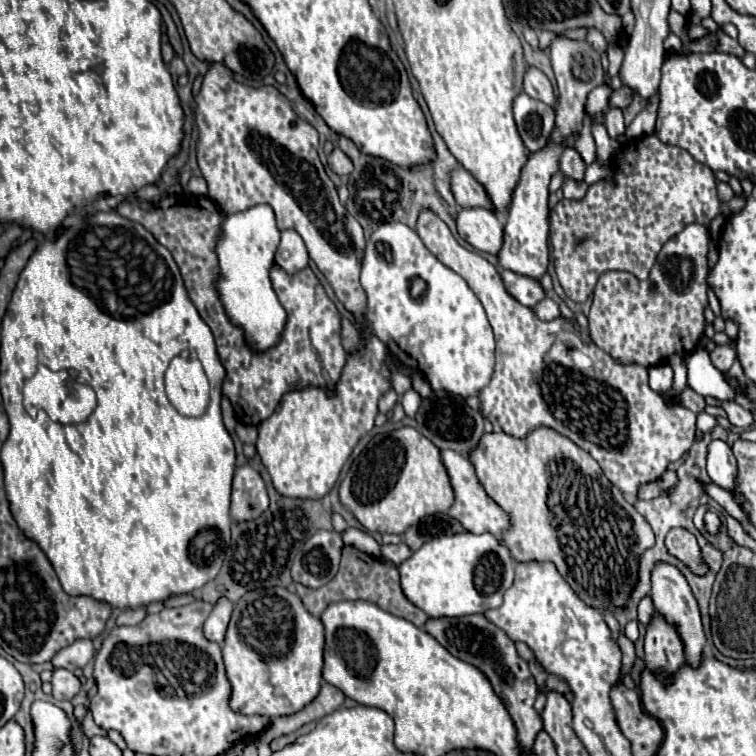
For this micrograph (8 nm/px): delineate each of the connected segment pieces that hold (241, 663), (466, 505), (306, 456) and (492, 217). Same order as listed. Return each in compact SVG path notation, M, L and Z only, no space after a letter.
M280 586L246 592L234 606L222 644L226 676L232 684L230 708L268 718L300 712L320 692L322 648L322 622L304 608L296 594Z
M442 450L442 464L448 472L448 478L450 478L450 484L452 484L452 490L454 490L454 504L450 508L450 516L456 518L458 522L462 522L462 526L470 532L492 532L492 536L500 536L504 528L508 528L508 516L506 512L484 492L484 488L480 486L478 478L476 478L476 472L472 468L472 462L468 458L464 458L462 454L458 452L452 452L452 450Z
M370 334L370 338L364 340L362 344L364 348L358 354L348 356L334 398L328 398L326 392L320 388L304 388L304 390L288 392L282 398L276 412L258 426L256 450L278 494L288 498L304 498L304 500L324 498L334 488L340 470L348 460L348 456L352 454L356 442L374 428L374 418L378 414L378 400L386 390L390 390L390 370L384 364L386 346L376 336Z
M462 208L456 218L456 228L460 238L476 250L498 254L504 224L500 224L500 218L494 212L486 208Z

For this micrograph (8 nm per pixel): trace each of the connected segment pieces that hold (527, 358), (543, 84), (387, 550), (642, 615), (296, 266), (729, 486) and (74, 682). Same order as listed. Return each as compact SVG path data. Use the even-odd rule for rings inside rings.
M422 212L418 218L418 236L426 244L426 248L450 270L460 274L476 298L482 302L488 322L494 330L496 338L496 370L492 374L490 386L482 388L480 412L496 432L504 432L508 436L524 438L528 432L536 428L552 428L562 436L570 438L576 446L586 450L602 468L604 476L628 498L634 500L640 486L654 482L662 476L670 462L678 460L688 452L696 442L696 414L686 410L680 404L666 402L660 392L654 392L648 384L648 368L642 364L622 364L616 358L608 356L600 350L590 336L584 336L574 320L556 318L544 322L532 312L532 308L522 306L518 300L508 296L504 282L500 280L500 272L488 260L478 254L462 248L448 226L434 214Z
M528 68L526 76L524 76L524 92L548 106L556 106L556 94L554 88L550 84L550 80L538 70L538 68Z
M400 542L396 546L382 546L382 556L392 562L392 564L402 564L404 560L408 560L408 556L412 556L412 550L408 548L408 544Z
M646 596L642 602L640 602L640 606L638 606L638 622L640 624L644 624L644 626L648 626L650 622L652 622L652 618L654 618L654 604L652 604L652 600Z
M284 230L274 262L288 274L296 274L308 266L308 252L298 232Z
M714 440L708 448L708 476L710 480L720 486L722 490L726 490L734 502L738 506L744 506L744 496L740 496L740 492L736 492L736 474L738 474L738 466L736 466L736 458L732 456L732 450L726 442L722 440Z
M64 668L54 670L52 678L52 696L56 700L72 700L80 692L80 680Z

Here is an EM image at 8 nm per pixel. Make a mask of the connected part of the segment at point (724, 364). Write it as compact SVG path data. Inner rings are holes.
M732 340L730 344L716 346L716 348L710 352L710 358L712 358L712 364L714 364L720 372L728 372L730 366L734 364L734 360L736 360L736 342Z

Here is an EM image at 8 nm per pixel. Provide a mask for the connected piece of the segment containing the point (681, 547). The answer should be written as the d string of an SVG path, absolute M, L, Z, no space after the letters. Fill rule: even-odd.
M672 528L666 534L664 540L668 552L672 556L676 556L680 562L686 564L686 568L698 576L704 576L708 572L708 566L702 558L700 547L695 536L692 536L688 530L684 528Z

